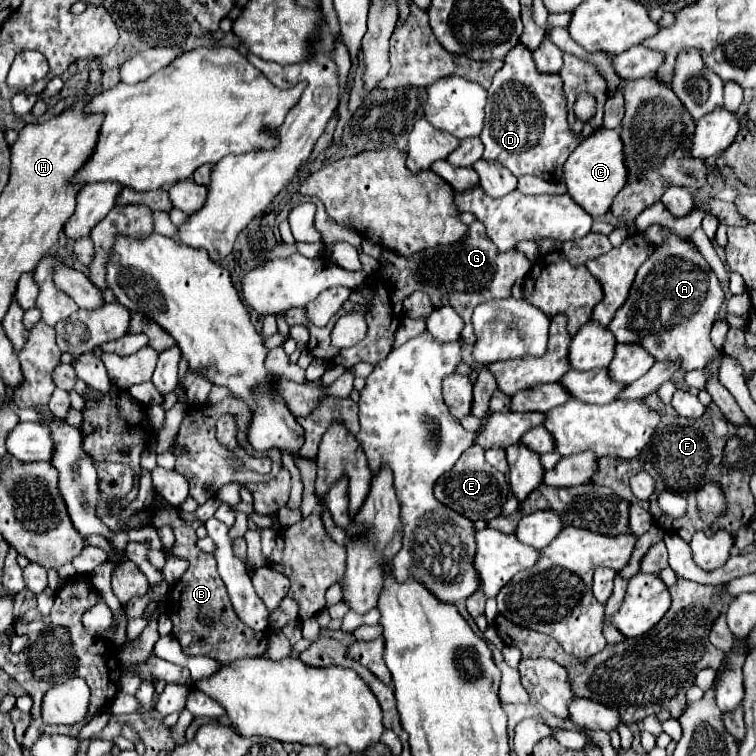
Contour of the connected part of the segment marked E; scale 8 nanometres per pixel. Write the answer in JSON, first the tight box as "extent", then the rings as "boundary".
{"extent":[434,445,510,521],"boundary":[[[472,445],[462,453],[458,463],[452,467],[452,471],[444,473],[444,477],[440,477],[440,481],[436,481],[434,493],[436,493],[438,501],[442,501],[446,507],[458,511],[460,515],[464,515],[472,521],[478,521],[478,519],[490,521],[502,513],[502,507],[510,495],[510,485],[508,485],[504,473],[492,469],[492,465],[486,463],[484,449],[480,445]]]}

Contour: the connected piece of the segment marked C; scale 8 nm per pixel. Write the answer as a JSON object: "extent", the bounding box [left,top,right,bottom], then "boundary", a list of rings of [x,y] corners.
{"extent":[564,129,626,217],"boundary":[[[600,129],[586,137],[566,159],[564,163],[564,183],[568,187],[568,195],[592,217],[602,217],[610,205],[616,193],[626,183],[626,167],[622,157],[622,145],[620,145],[620,133],[610,129]]]}

